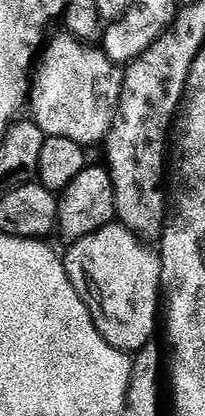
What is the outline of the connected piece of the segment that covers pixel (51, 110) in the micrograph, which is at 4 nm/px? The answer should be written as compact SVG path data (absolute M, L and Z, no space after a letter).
M71 34L63 35L50 44L50 78L38 78L35 82L33 79L31 83L32 116L45 136L70 139L88 148L94 142L101 143L107 135L107 127L99 114L97 88L104 78L100 71L109 68L110 61L97 47L94 49Z

